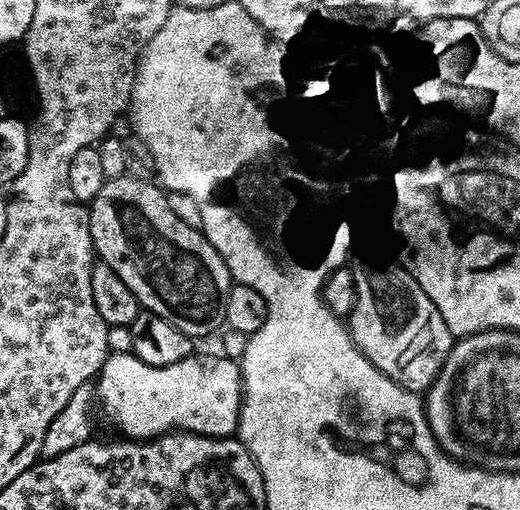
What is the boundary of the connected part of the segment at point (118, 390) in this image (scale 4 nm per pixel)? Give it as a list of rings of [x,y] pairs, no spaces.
[[[130,353],[108,354],[97,376],[97,403],[120,427],[126,438],[136,441],[155,439],[169,431],[191,431],[225,439],[236,434],[239,404],[243,394],[241,367],[222,354],[193,353],[177,365],[145,365]]]

